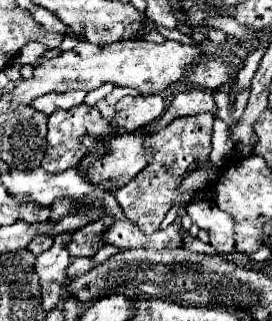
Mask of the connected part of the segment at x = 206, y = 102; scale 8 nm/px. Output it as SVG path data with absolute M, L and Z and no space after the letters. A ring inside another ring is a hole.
M191 87L187 91L181 91L171 107L161 115L161 119L151 127L153 131L169 125L173 119L183 115L197 115L197 113L213 113L217 117L217 105L213 101L213 93L205 91L201 87Z

